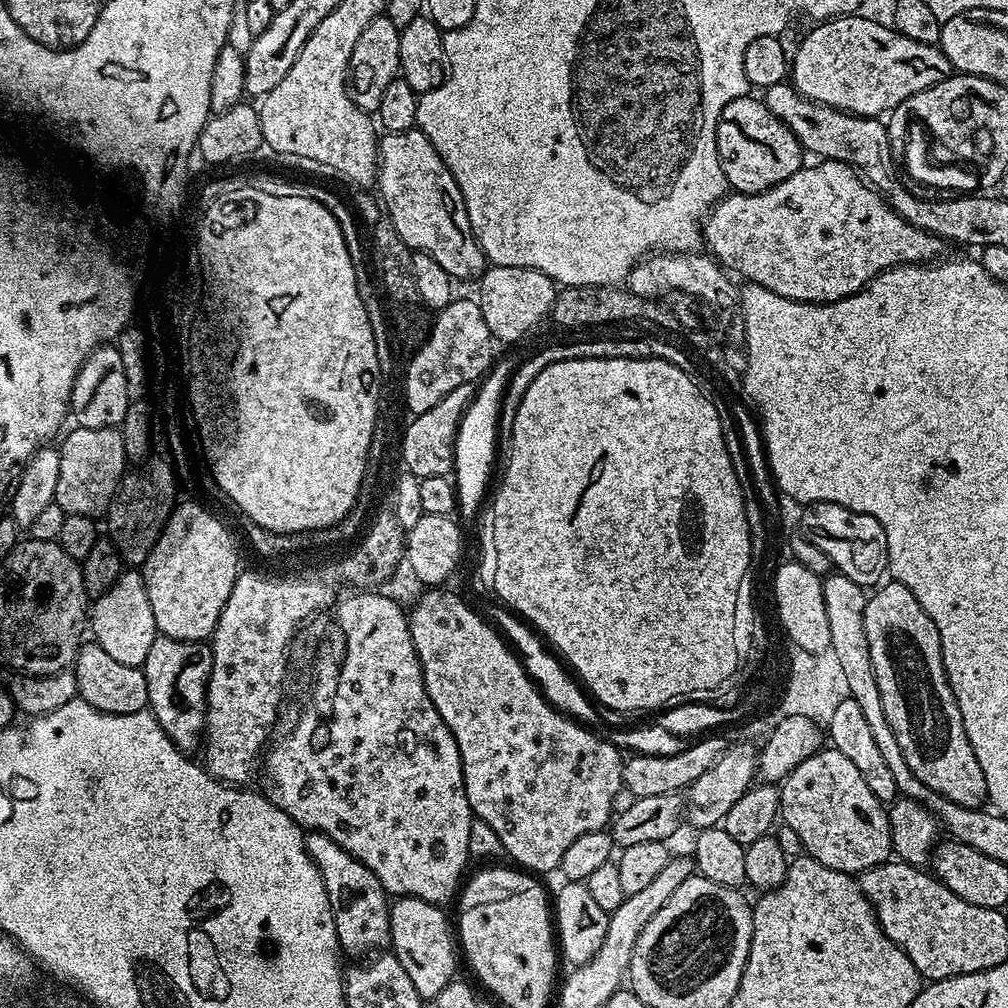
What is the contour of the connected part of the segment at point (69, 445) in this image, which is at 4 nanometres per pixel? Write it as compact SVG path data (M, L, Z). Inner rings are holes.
M73 427L73 432L59 445L60 461L58 462L58 486L55 503L70 516L91 516L100 518L107 513L120 488L120 482L126 475L126 457L122 434L115 428L82 428Z

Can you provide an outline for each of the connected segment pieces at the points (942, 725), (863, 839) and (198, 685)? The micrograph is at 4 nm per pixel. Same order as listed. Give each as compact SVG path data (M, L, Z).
M884 582L873 592L867 597L864 614L870 662L874 662L874 674L878 678L878 694L882 694L882 710L886 710L886 722L890 722L894 738L898 738L898 746L902 746L906 766L914 770L918 782L942 794L950 802L958 802L958 806L967 808L979 808L988 798L986 778L982 775L982 766L978 766L978 758L974 758L970 738L966 738L966 726L962 726L958 702L948 685L938 626L930 622L930 614L922 610L918 598L914 598L906 586Z
M831 746L821 747L779 785L779 819L802 838L805 853L822 866L859 874L889 863L892 835L885 805L874 798L854 762Z
M167 638L157 639L156 644L152 647L152 653L150 658L144 663L143 671L145 674L146 682L149 683L149 700L150 700L150 711L153 716L156 717L156 721L166 730L168 737L174 742L174 746L179 748L181 752L185 754L195 753L195 748L201 747L202 741L206 736L206 713L208 711L208 686L209 681L212 678L212 649L211 647L205 646L200 642L189 642L187 640L170 640Z

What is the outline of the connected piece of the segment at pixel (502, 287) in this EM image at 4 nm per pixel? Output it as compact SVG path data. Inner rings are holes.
M492 266L485 271L484 275L479 277L478 285L480 284L480 296L478 295L478 303L482 310L482 318L486 318L486 326L490 326L490 334L492 335L493 341L500 342L505 340L506 343L512 344L515 340L520 340L528 331L531 330L535 324L540 324L546 317L551 313L552 304L556 300L556 293L558 291L557 285L548 277L546 274L542 274L538 270L530 270L529 268L523 268L522 266Z

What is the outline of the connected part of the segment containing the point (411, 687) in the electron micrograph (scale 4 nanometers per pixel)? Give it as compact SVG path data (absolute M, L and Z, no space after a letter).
M360 590L355 594L348 594L348 597L341 602L340 609L336 612L337 618L340 619L338 621L339 627L348 634L351 634L351 632L360 633L353 640L351 637L347 641L344 665L340 668L338 690L330 701L330 707L332 707L332 713L330 710L332 728L329 734L331 747L314 773L309 772L307 775L301 776L299 781L290 781L285 778L277 783L274 788L276 790L274 800L280 806L286 806L284 813L295 824L299 824L308 832L326 834L334 842L338 842L338 846L342 846L342 850L346 850L351 856L363 862L380 879L384 891L388 893L389 897L413 896L414 898L422 898L431 904L444 906L447 905L447 900L455 892L457 895L462 884L460 875L463 874L464 867L470 864L468 843L470 842L470 826L474 817L464 789L464 771L460 761L460 751L454 742L454 734L450 734L446 722L442 722L438 710L434 710L434 702L430 702L428 697L428 691L424 685L424 671L420 665L420 660L416 657L414 638L408 629L410 616L407 611L404 613L404 610L406 608L403 603L384 597L379 590Z

